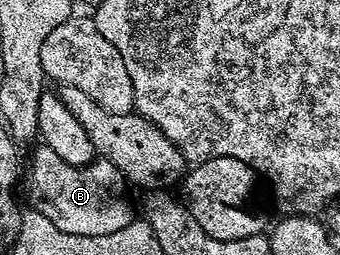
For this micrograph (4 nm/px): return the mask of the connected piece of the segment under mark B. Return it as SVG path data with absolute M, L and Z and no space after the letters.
M39 143L38 149L30 156L30 204L33 211L44 214L44 218L52 226L56 226L59 232L64 234L76 234L77 236L103 236L104 234L116 234L122 232L124 226L135 223L136 212L130 209L130 204L124 197L118 196L118 191L124 185L124 177L112 162L95 158L90 164L85 164L83 168L72 166L64 162L46 144Z

